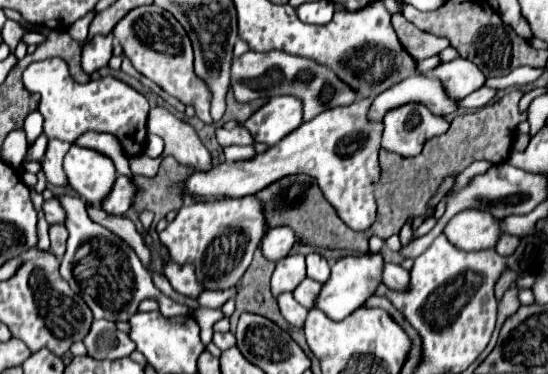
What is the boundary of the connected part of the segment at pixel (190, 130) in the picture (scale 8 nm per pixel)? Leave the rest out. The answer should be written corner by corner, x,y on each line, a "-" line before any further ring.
152,107
148,117
148,133
158,135
164,141
164,155
172,155
178,163
206,171
212,167
212,157
202,145
194,127
178,119
164,107

